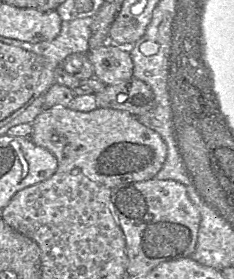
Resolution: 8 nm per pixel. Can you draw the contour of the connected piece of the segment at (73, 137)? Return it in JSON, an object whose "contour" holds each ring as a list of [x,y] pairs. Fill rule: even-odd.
{"contour":[[[52,107],[45,108],[32,122],[33,136],[32,142],[37,146],[47,149],[57,159],[57,172],[58,173],[82,173],[92,181],[103,185],[109,189],[113,189],[122,184],[133,182],[142,182],[153,179],[162,168],[166,159],[166,145],[159,134],[141,124],[136,117],[126,111],[110,109],[110,108],[96,108],[90,112],[78,112],[67,107]]]}

